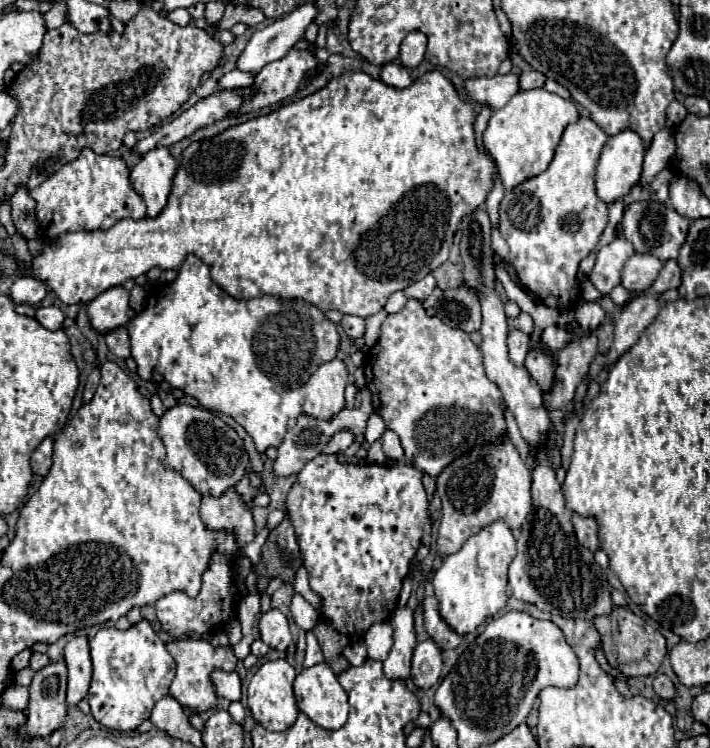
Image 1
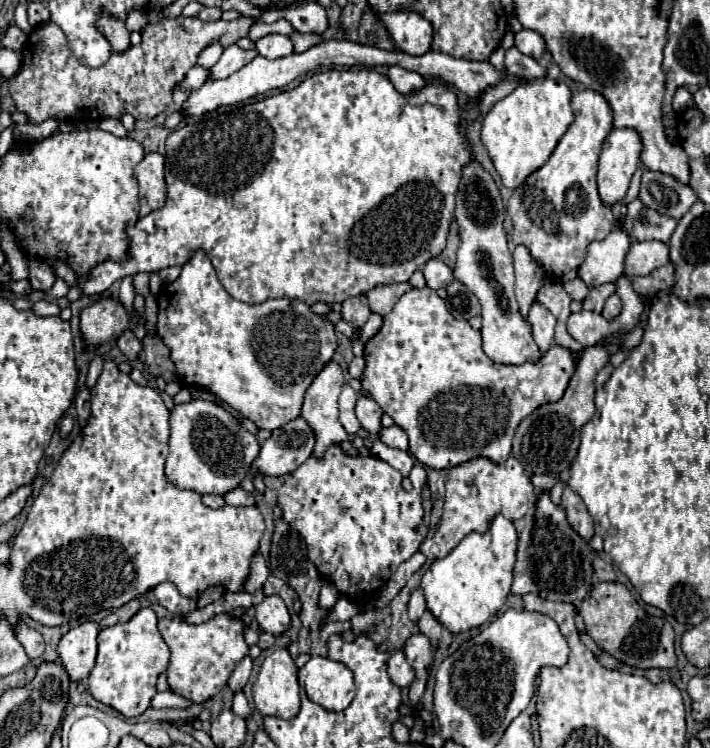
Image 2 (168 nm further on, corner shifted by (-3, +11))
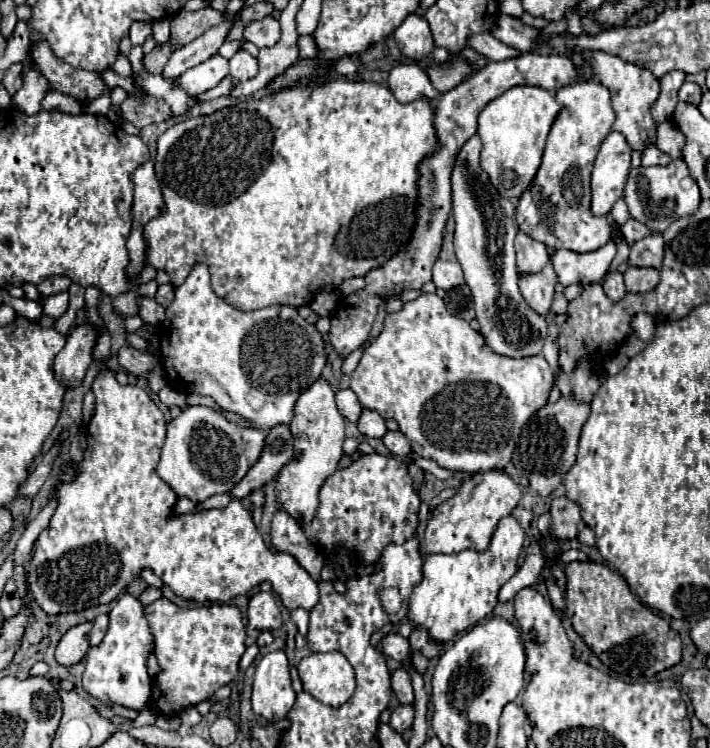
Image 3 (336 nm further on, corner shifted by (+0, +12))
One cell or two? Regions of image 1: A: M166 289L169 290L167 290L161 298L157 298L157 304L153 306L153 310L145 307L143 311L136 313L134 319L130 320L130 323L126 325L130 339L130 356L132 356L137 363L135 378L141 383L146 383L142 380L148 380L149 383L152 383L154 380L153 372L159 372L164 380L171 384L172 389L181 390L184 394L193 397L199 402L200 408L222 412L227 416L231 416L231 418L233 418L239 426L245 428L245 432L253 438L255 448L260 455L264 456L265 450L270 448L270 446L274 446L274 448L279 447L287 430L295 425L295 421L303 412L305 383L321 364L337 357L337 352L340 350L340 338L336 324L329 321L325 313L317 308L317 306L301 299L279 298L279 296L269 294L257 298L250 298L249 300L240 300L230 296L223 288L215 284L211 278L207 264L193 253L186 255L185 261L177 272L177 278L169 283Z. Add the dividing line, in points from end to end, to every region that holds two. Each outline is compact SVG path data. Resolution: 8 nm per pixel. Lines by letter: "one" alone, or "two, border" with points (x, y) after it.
A: one

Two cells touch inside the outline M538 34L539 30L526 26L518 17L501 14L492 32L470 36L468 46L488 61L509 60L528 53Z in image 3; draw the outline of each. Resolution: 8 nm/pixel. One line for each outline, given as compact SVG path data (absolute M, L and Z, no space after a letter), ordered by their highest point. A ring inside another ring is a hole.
M501 14L490 34L497 40L501 40L501 43L518 48L520 52L528 53L539 30L529 25L526 26L518 17Z
M486 32L470 36L468 46L485 56L488 61L509 60L524 54L518 51L518 48L501 43L501 40L497 40L492 34Z

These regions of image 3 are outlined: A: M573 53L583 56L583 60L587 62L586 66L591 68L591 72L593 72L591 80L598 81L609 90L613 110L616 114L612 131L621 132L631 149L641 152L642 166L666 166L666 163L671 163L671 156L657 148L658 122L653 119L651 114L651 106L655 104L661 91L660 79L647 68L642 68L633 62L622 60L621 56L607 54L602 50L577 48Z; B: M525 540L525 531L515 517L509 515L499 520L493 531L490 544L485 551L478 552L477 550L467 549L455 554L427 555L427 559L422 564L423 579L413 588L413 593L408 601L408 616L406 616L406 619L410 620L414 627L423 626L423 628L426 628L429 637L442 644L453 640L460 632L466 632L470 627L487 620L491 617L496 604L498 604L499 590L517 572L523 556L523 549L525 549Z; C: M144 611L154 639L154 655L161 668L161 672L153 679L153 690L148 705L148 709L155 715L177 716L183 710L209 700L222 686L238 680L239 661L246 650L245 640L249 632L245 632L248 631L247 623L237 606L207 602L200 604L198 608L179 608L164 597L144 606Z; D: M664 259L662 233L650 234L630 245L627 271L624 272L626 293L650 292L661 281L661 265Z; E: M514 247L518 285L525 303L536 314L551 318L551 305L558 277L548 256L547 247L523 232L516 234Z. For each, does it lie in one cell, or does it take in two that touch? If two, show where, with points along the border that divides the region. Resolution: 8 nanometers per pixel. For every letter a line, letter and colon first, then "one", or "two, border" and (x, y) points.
A: one
B: one
C: one
D: two, border (630, 267), (649, 266), (659, 269)
E: two, border (550, 261), (537, 273), (518, 275)

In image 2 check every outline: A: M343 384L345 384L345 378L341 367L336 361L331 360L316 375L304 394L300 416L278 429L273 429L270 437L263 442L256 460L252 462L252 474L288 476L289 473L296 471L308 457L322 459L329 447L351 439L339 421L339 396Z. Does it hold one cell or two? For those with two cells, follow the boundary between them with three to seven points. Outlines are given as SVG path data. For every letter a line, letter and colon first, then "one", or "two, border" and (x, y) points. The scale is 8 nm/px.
A: two, border (299, 416), (313, 433), (312, 455)

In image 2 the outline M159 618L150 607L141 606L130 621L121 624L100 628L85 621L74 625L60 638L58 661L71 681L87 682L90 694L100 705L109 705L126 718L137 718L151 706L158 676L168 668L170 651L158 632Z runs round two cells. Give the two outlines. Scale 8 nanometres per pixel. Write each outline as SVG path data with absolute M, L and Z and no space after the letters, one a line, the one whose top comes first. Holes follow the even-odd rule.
M141 606L130 621L101 628L97 635L97 657L86 680L89 692L100 705L109 705L126 718L137 718L151 706L158 676L168 668L170 651L158 632L159 618L150 607Z
M85 621L80 625L74 625L60 638L57 648L58 661L61 662L71 681L86 681L90 671L94 668L97 657L97 635L100 630L101 628L97 623Z

